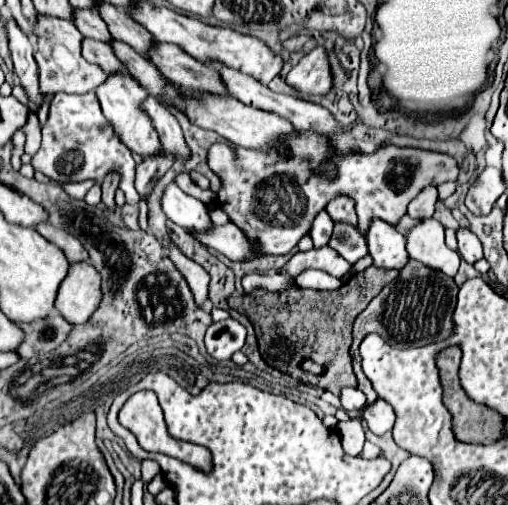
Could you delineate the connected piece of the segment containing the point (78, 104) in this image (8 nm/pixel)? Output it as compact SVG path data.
M93 91L71 95L57 93L49 105L49 117L43 125L43 141L41 149L33 155L31 165L45 173L49 179L57 183L79 183L85 179L103 179L109 171L121 173L121 189L127 197L123 207L123 221L129 229L137 231L137 215L139 215L139 193L135 189L135 161L131 151L117 137L113 125L103 117L97 95Z

